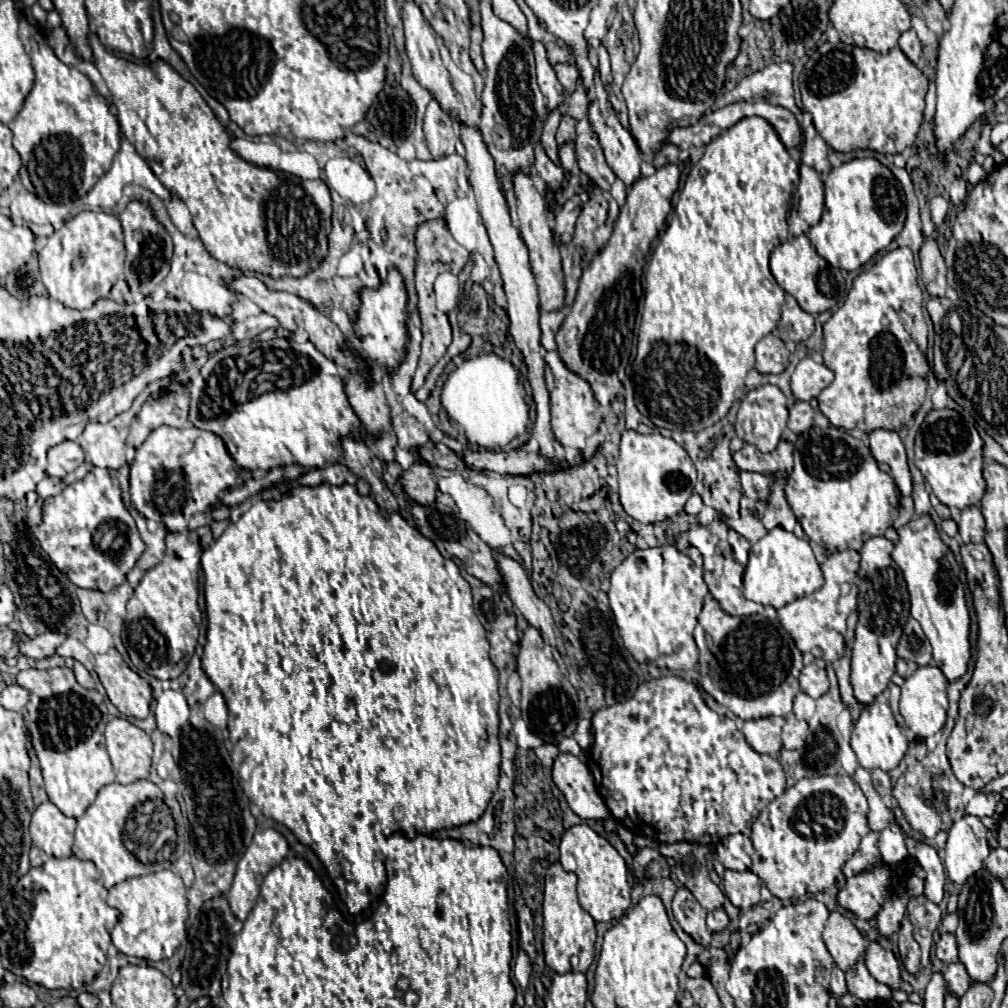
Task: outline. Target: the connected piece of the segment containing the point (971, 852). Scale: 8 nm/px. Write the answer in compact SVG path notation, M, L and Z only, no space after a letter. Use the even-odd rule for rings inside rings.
M966 815L952 825L944 847L944 865L948 879L956 885L964 885L968 877L982 869L984 859L990 853L986 841L986 827L978 817Z

